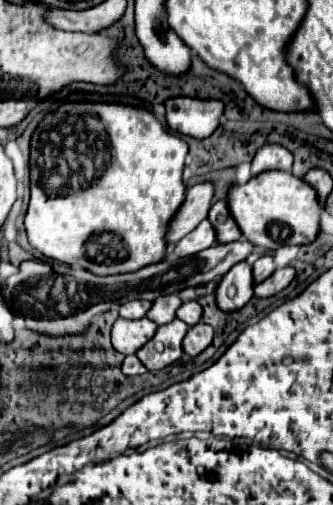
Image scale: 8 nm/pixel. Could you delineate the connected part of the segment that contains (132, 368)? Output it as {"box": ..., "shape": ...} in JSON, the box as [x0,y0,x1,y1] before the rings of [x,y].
{"box":[121,355,147,377],"shape":[[[129,355],[125,357],[123,365],[121,365],[121,371],[127,375],[127,377],[135,377],[135,375],[143,375],[147,369],[143,367],[143,363],[135,357],[135,355]]]}

